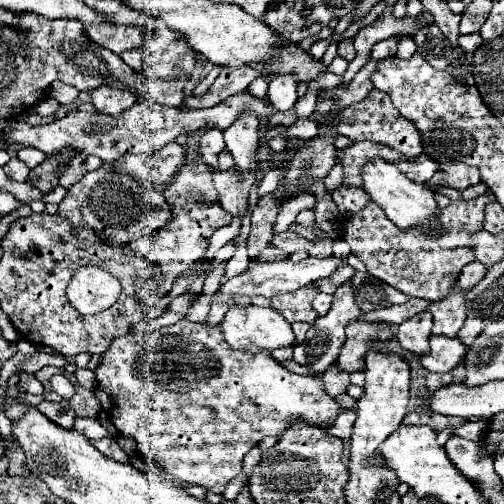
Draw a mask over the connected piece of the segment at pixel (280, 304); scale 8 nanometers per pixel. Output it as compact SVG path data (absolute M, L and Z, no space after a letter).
M308 285L300 291L292 291L292 293L280 293L270 301L270 307L280 311L284 315L284 319L288 319L288 323L296 323L296 321L306 321L306 323L314 323L316 321L316 311L312 309L312 299L318 291Z

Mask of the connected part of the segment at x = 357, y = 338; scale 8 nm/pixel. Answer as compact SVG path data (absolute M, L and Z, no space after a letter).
M362 319L352 321L346 327L346 341L336 357L336 367L346 373L364 369L364 353L368 347L382 343L386 345L392 339L394 327L390 323L366 323Z

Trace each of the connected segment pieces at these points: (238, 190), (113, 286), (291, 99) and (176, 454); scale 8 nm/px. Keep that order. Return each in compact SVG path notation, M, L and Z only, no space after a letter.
M236 169L214 171L214 185L220 191L220 203L232 217L244 217L248 213L248 193L254 185L254 173L238 175Z
M80 267L74 271L66 289L68 301L84 315L94 315L116 303L120 281L102 267Z
M272 77L270 89L268 89L268 101L276 111L288 111L294 107L298 95L296 95L296 81L292 77Z
M182 319L176 325L162 327L150 335L126 335L126 349L116 349L118 343L122 343L122 337L112 341L108 351L102 353L102 365L94 371L98 379L94 395L98 397L102 409L112 413L110 419L118 433L132 437L138 449L148 459L160 463L166 473L212 493L222 493L226 485L240 475L242 457L266 435L280 437L288 429L288 421L292 417L300 417L308 425L328 429L340 411L340 405L326 393L320 379L302 377L284 369L270 353L234 351L222 337L220 325Z

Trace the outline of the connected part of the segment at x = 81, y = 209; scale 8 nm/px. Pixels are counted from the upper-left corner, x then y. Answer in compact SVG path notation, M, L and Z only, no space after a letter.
M104 167L86 173L60 201L58 213L70 221L72 231L82 227L92 229L100 239L110 243L132 243L144 235L152 235L162 225L168 223L170 205L164 195L156 191L152 185L142 185L134 177L118 171L108 171Z

